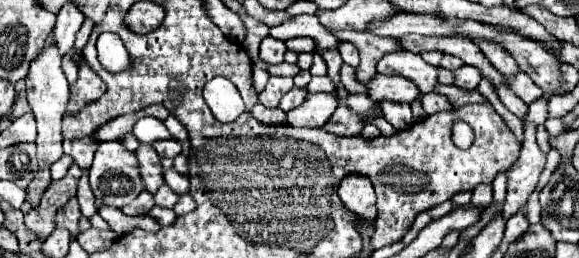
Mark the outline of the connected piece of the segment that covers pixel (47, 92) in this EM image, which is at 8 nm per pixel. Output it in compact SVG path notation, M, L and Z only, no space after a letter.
M46 44L42 48L42 52L30 62L30 70L28 70L28 76L26 76L28 104L30 104L32 114L36 116L36 124L38 124L36 148L38 148L38 164L40 164L38 172L36 172L36 178L28 186L28 202L30 202L30 206L36 206L42 192L50 186L50 182L52 182L50 166L64 154L62 152L62 140L64 138L62 138L62 132L60 132L60 122L62 122L62 116L66 112L70 90L68 90L68 82L66 82L66 76L62 72L60 62L62 62L62 56L58 54L56 44Z

